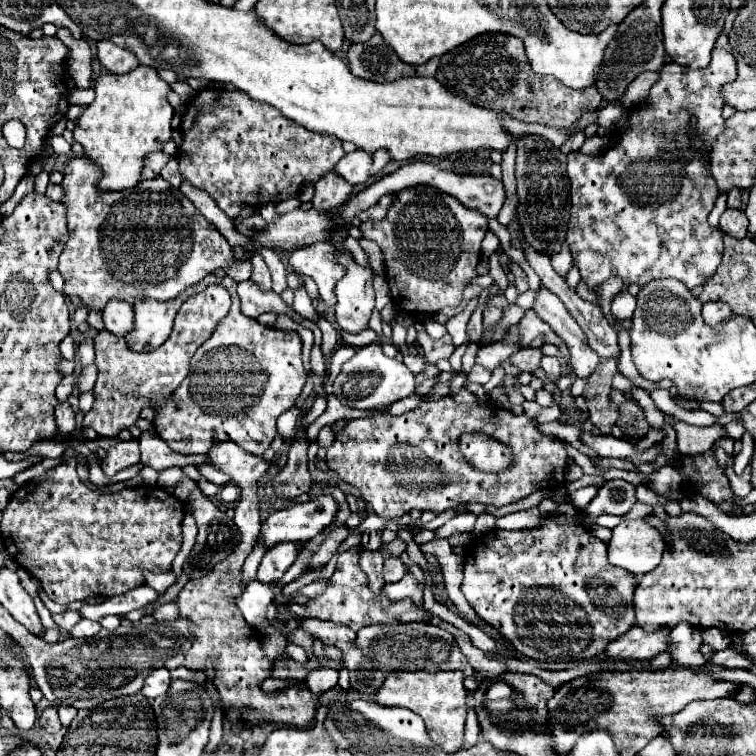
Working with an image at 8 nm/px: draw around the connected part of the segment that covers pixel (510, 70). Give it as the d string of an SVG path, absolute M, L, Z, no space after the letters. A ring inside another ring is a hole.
M485 33L441 55L435 79L449 89L449 93L473 105L493 111L507 111L519 121L541 123L557 129L569 129L579 123L585 113L593 113L601 103L601 93L597 87L575 91L561 85L555 77L537 77L537 73L529 69L523 41L513 35Z

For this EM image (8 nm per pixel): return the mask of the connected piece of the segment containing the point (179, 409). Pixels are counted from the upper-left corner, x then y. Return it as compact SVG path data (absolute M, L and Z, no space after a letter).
M207 275L197 285L185 289L185 293L179 293L173 301L137 301L133 305L135 327L125 339L135 351L153 351L153 347L159 347L169 337L175 313L183 301L213 283L223 285L231 293L231 311L217 325L213 337L197 349L189 375L159 409L155 429L173 451L183 455L207 453L213 441L235 441L241 449L253 455L263 455L277 437L275 421L295 405L307 379L301 359L303 343L297 331L265 327L257 319L245 317L239 309L239 297L235 291L237 283L227 275Z

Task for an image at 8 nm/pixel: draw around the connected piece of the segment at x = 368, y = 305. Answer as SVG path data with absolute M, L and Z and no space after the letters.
M345 253L339 263L347 267L347 273L335 287L337 323L349 333L361 333L369 327L369 319L375 309L373 271L357 265L349 253Z

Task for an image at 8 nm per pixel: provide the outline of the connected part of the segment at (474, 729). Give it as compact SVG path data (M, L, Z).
M469 709L467 711L463 747L475 745L477 739L479 739L479 721L477 721L477 715L475 715L475 709Z

